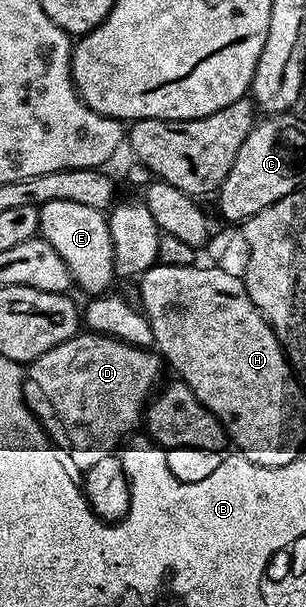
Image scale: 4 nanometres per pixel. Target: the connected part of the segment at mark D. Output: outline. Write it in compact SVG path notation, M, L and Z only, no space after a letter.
M83 330L68 336L65 342L53 346L53 350L43 352L41 358L30 361L29 380L39 387L40 394L51 403L68 442L75 447L73 449L80 453L94 453L106 449L120 432L133 432L140 427L145 409L160 383L159 364L160 357L154 351Z

